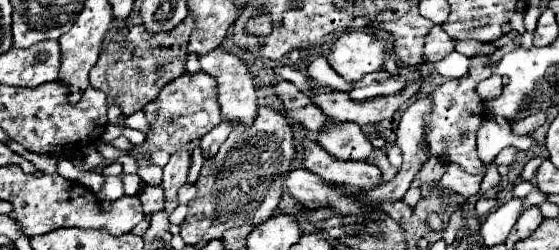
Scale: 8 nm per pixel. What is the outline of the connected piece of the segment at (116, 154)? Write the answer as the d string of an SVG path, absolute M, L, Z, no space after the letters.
M205 72L181 74L179 78L175 78L167 86L163 86L159 96L143 108L145 118L149 122L149 132L145 134L145 144L133 146L129 152L122 152L110 143L99 139L95 143L97 150L105 159L116 160L122 155L141 156L141 154L151 154L155 150L165 150L169 154L175 154L175 150L181 150L189 142L201 140L207 132L211 132L221 122L221 110L217 104L217 96L215 96L215 86L217 86L215 78L207 76Z

